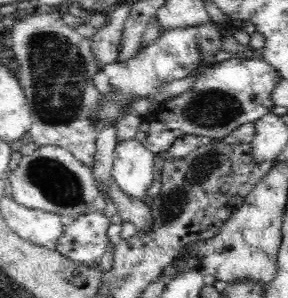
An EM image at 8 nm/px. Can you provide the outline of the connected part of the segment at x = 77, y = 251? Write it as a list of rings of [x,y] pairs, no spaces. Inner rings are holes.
[[[94,205],[93,209],[80,213],[76,219],[64,221],[64,233],[56,241],[56,250],[73,262],[81,263],[82,266],[98,266],[102,255],[106,251],[106,246],[111,242],[106,236],[106,230],[110,224],[108,217],[102,213],[102,210],[97,210]]]

